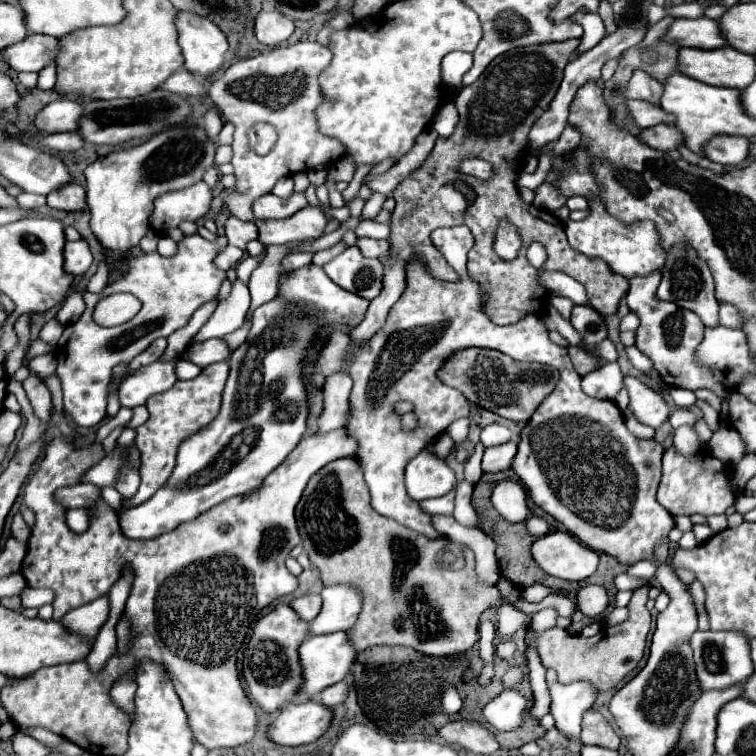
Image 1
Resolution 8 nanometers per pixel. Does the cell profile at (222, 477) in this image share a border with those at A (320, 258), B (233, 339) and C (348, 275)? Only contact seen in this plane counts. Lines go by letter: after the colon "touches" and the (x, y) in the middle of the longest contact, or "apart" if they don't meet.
A: touches (316, 264)
B: touches (245, 339)
C: touches (341, 286)

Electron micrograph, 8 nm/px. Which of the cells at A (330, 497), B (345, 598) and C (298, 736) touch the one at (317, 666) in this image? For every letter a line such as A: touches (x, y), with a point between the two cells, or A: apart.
A: touches (351, 641)
B: touches (328, 632)
C: touches (306, 699)

